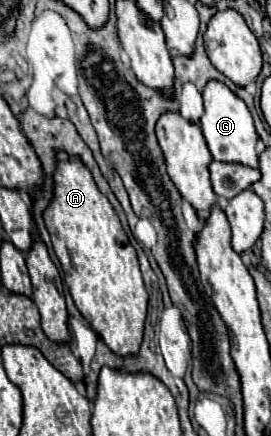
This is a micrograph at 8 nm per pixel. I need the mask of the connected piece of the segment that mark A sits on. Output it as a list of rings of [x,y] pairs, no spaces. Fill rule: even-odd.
[[[56,150],[54,194],[42,218],[64,270],[64,282],[82,316],[112,352],[120,356],[138,354],[146,322],[148,292],[142,282],[136,250],[112,204],[98,190],[90,170],[80,158],[72,158],[64,150]]]

